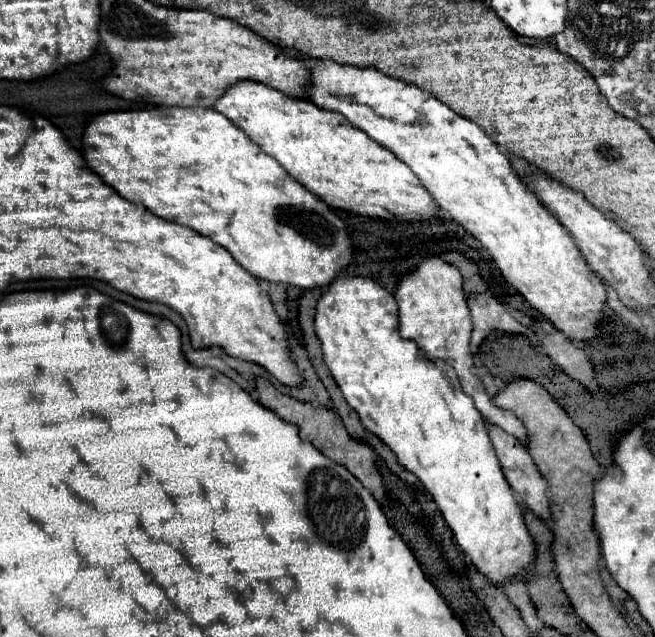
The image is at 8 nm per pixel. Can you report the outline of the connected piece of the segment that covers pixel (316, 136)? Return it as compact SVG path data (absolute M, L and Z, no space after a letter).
M257 81L231 85L231 89L215 101L213 109L223 113L233 125L239 125L267 155L287 167L295 181L331 207L397 221L437 217L435 201L413 171L389 149L349 125L339 113L325 111L309 99L287 97Z

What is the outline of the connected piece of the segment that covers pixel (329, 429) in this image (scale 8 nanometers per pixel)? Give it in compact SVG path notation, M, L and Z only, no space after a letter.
M255 379L255 391L257 391L257 397L259 401L273 409L281 419L289 421L289 423L295 423L299 427L299 435L305 439L305 441L311 441L323 455L327 455L329 459L345 465L361 483L363 487L367 487L377 501L383 503L383 495L385 495L385 489L383 489L383 481L381 481L381 475L375 467L375 453L373 449L365 443L365 441L359 441L359 439L353 439L347 429L343 427L339 415L333 411L333 409L327 409L327 407L313 407L309 401L299 401L297 397L291 397L291 395L285 395L285 393L279 393L275 389L273 383L269 383L267 379Z

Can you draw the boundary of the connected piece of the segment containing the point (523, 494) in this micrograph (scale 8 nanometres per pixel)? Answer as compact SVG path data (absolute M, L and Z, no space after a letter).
M487 423L487 433L489 433L489 439L493 443L493 449L495 449L495 455L501 463L501 471L507 479L507 483L511 485L511 489L517 493L519 501L529 507L537 517L541 519L549 519L549 499L545 495L545 489L547 489L547 481L543 481L541 473L535 469L535 463L531 459L531 455L527 453L525 445L521 441L517 441L517 437L509 435L507 431L503 431L501 427L497 425L491 425Z

